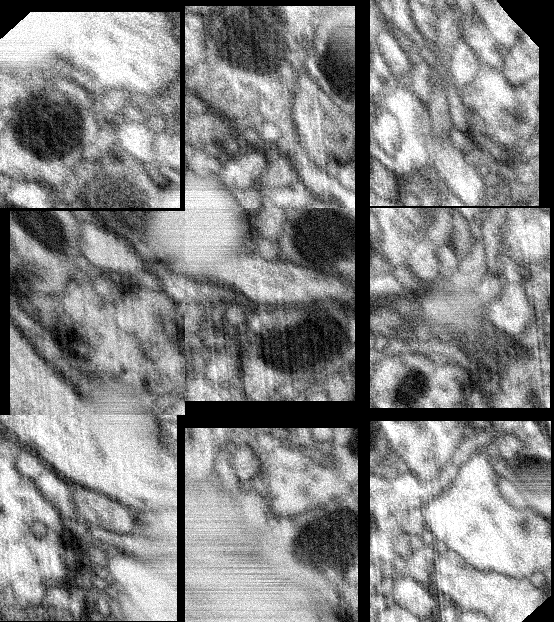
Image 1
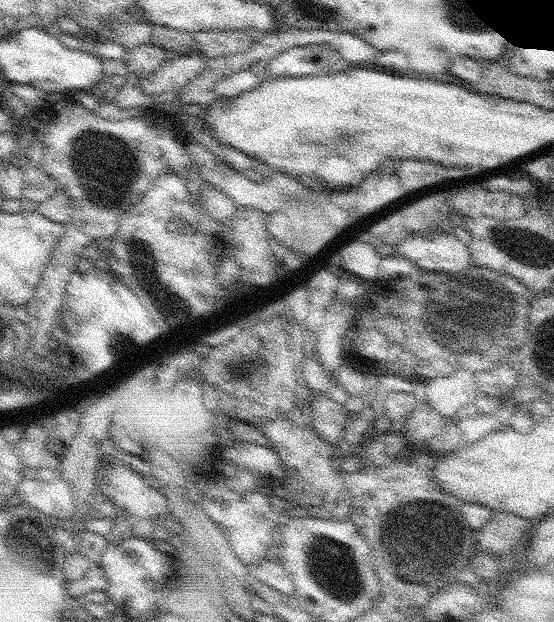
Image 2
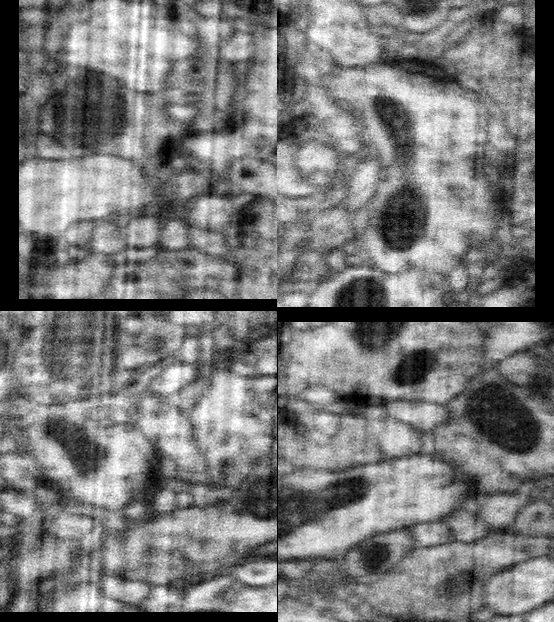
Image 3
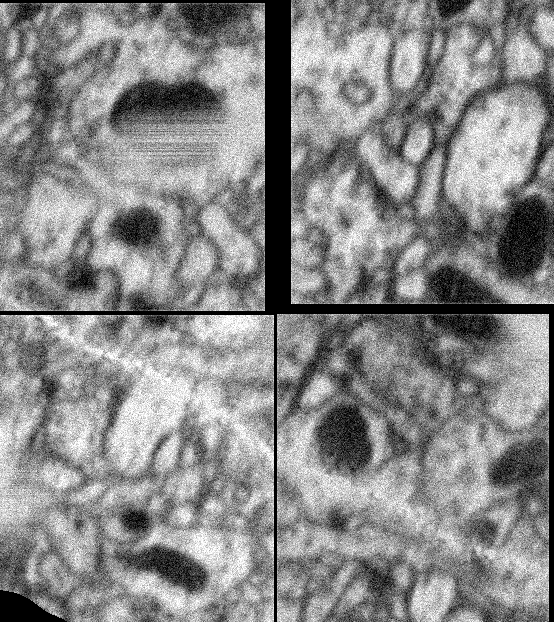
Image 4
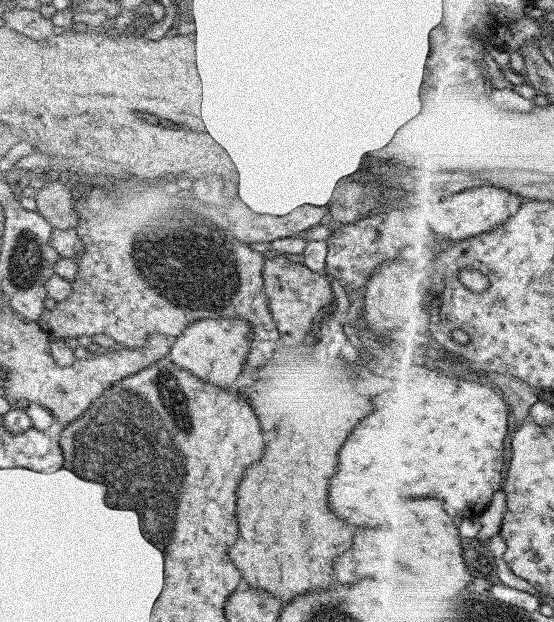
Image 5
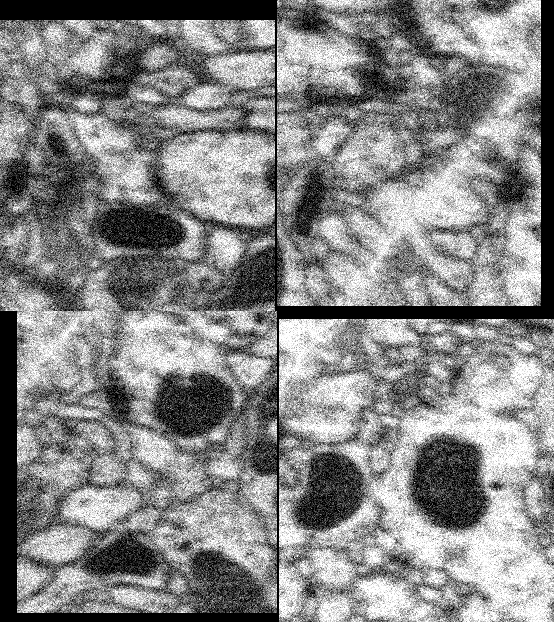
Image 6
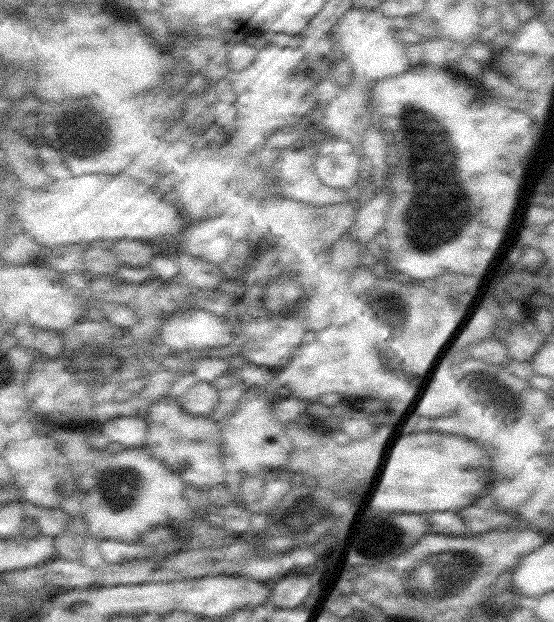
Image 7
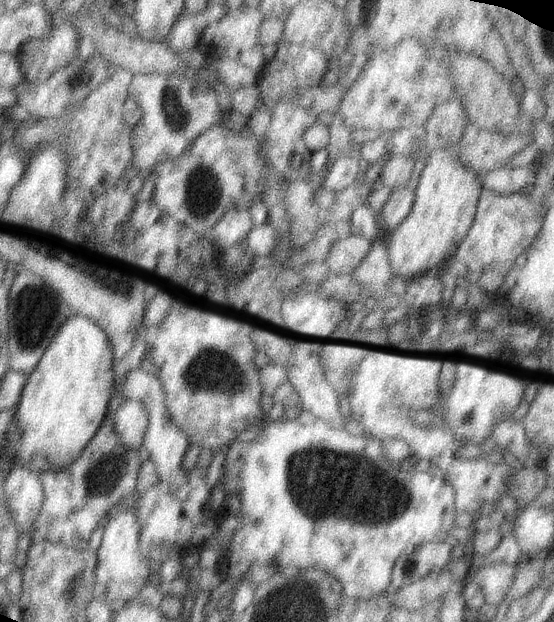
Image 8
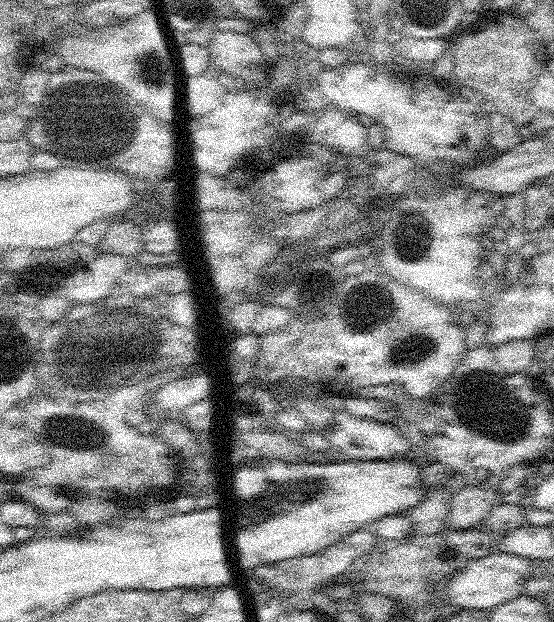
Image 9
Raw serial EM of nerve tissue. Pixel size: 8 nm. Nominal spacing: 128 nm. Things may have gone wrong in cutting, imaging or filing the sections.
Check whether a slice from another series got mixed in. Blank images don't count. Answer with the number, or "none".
5

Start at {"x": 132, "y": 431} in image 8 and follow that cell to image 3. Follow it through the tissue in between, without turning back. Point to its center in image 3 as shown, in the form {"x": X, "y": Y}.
{"x": 424, "y": 416}

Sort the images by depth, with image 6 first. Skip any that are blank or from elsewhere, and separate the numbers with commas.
6, 4, 8, 7, 3, 9, 2, 1

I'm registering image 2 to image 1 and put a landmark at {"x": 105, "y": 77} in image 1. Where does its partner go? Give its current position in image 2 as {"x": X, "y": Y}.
{"x": 541, "y": 425}

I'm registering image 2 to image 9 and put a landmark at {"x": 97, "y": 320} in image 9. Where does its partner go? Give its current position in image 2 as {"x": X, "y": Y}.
{"x": 471, "y": 344}

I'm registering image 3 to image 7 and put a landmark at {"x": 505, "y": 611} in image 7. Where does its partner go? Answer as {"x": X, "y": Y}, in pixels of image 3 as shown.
{"x": 511, "y": 621}

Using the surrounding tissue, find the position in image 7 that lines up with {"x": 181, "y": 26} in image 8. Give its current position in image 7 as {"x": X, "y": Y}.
{"x": 58, "y": 521}

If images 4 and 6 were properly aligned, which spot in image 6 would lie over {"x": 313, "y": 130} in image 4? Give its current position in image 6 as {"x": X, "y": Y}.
{"x": 457, "y": 607}

